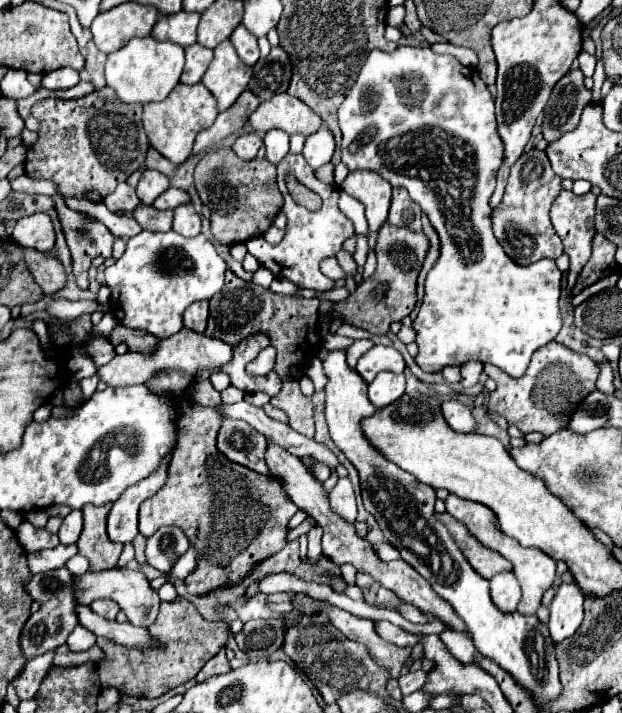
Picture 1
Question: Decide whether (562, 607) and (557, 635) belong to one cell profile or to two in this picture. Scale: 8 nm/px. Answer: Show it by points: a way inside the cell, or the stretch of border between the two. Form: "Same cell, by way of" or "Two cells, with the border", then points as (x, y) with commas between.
Same cell, by way of (567, 630)

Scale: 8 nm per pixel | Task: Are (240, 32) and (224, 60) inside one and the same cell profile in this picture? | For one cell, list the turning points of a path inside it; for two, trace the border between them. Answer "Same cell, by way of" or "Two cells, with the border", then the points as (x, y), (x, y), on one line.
Two cells, with the border (229, 40), (231, 40), (239, 59), (251, 69)

